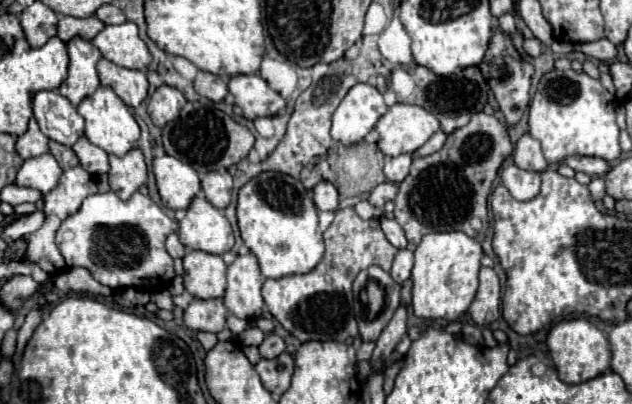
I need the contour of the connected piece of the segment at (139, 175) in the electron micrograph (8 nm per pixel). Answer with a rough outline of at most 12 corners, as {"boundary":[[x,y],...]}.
{"boundary":[[142,151],[110,155],[110,189],[128,199],[148,177]]}

